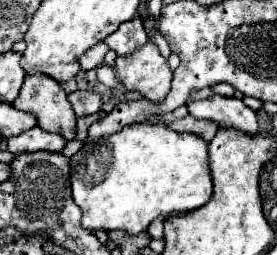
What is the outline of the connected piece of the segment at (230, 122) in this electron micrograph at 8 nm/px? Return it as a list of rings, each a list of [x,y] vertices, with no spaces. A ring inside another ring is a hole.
[[[202,89],[190,97],[186,107],[192,117],[214,121],[220,129],[236,129],[246,135],[258,133],[256,113],[242,99],[222,97],[212,93],[212,89]]]

